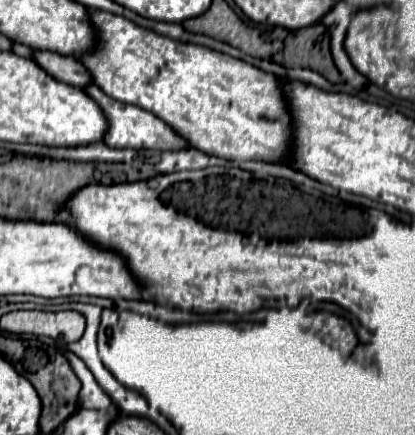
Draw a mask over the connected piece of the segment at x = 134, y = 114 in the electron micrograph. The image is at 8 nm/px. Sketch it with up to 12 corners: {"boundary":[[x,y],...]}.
{"boundary":[[86,87],[106,115],[108,147],[186,147],[150,111]]}

